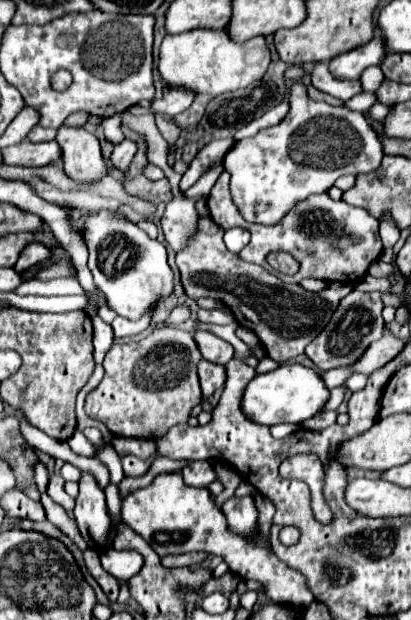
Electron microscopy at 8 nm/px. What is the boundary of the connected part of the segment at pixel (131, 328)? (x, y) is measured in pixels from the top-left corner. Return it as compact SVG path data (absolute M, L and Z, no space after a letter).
M152 304L150 312L148 312L146 316L142 316L142 318L138 318L138 320L130 320L130 318L116 316L116 318L114 318L114 322L112 322L114 336L116 336L116 338L122 338L122 336L134 336L134 334L144 332L144 330L150 326L150 322L152 322L154 314L156 314L156 304Z

